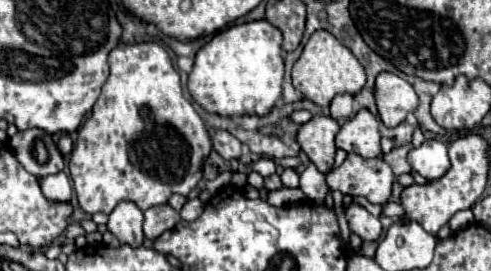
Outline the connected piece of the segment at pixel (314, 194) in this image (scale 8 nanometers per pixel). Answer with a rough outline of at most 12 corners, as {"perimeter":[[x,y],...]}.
{"perimeter":[[313,164],[301,174],[305,196],[313,204],[323,204],[329,188],[325,174]]}

